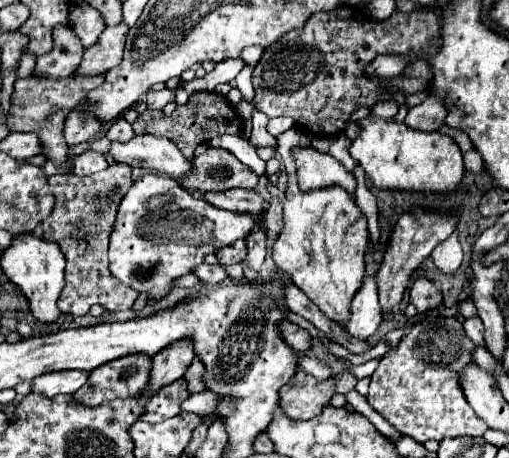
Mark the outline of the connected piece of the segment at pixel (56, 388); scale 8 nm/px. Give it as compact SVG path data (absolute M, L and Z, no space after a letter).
M70 370L70 374L44 374L42 378L34 378L32 392L46 398L54 398L58 394L74 394L86 382L86 378L88 374L80 370Z

